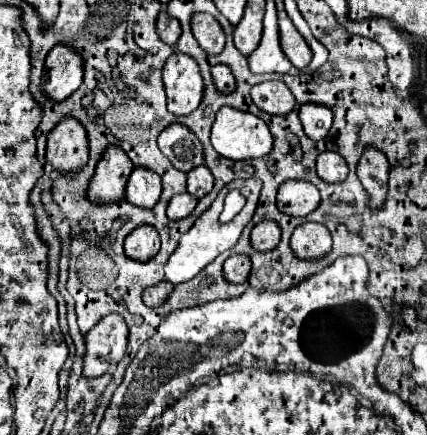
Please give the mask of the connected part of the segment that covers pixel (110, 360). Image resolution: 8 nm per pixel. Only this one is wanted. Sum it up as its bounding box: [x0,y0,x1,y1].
[84,315,128,377]

